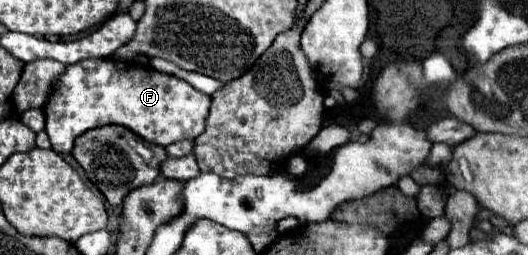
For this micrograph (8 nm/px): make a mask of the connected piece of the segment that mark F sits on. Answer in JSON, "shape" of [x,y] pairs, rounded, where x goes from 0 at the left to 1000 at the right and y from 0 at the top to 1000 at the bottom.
{"shape":[[[208,220],[208,227],[167,227],[125,259],[125,275],[110,298],[110,314],[102,314],[95,384],[87,392],[83,416],[83,447],[87,447],[87,518],[98,557],[98,580],[110,604],[129,604],[152,525],[201,486],[227,486],[261,525],[265,541],[299,573],[318,573],[337,549],[367,549],[386,518],[394,424],[398,424],[398,376],[364,345],[356,322],[330,306],[322,290],[307,290],[280,251],[265,259],[254,235],[235,243]]]}

